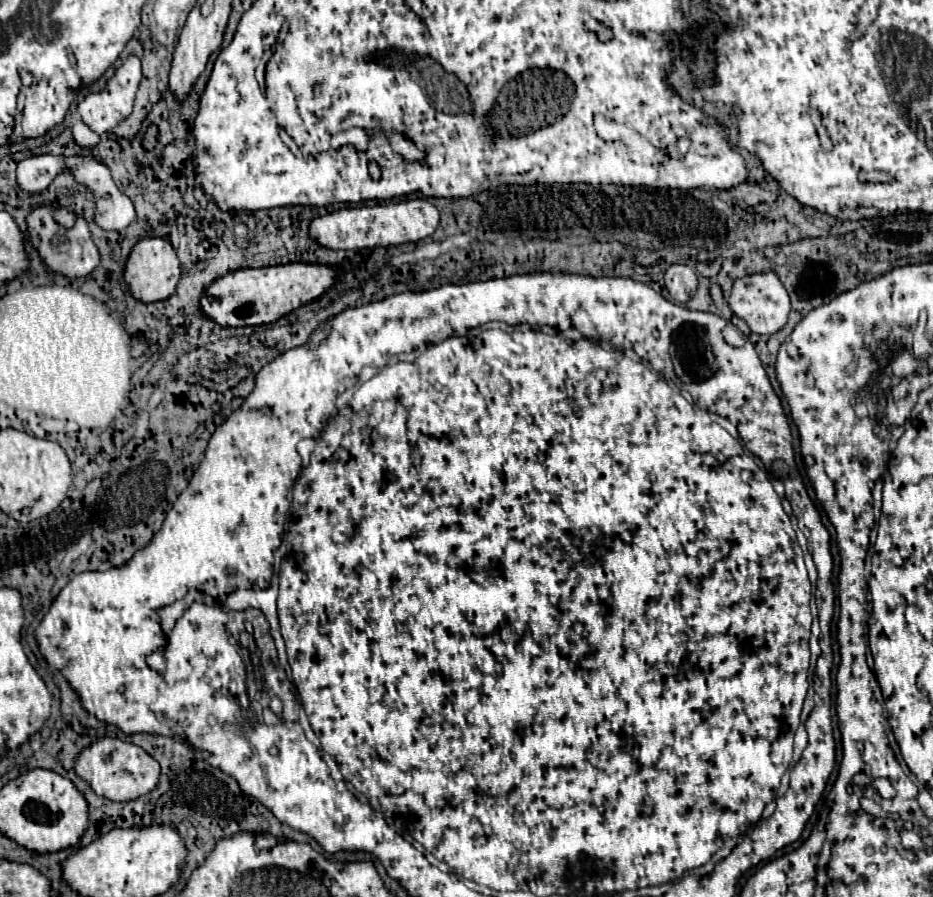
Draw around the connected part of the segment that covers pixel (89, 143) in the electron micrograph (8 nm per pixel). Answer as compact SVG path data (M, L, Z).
M83 122L73 124L73 136L75 136L75 142L83 148L93 148L99 142L99 136L93 130L89 130Z

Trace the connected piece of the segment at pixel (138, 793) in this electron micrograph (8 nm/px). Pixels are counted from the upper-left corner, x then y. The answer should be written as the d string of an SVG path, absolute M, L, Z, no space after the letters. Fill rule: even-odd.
M103 738L87 746L83 754L79 754L75 762L75 772L83 780L87 780L99 796L105 796L117 802L127 802L127 800L137 800L155 790L161 776L161 766L143 748L131 742L123 742L117 738Z

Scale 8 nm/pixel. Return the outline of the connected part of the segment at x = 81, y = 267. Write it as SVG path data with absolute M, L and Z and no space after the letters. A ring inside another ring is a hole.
M39 206L39 208L35 208L27 216L27 226L29 226L31 244L39 250L41 258L45 260L45 264L53 272L59 272L59 274L65 274L65 276L71 276L71 278L75 278L75 276L87 276L99 264L99 258L101 258L99 250L93 244L89 228L87 228L87 222L83 218L77 218L73 228L65 228L65 226L61 226L61 224L57 224L53 220L53 216L51 216L51 212L47 208Z

